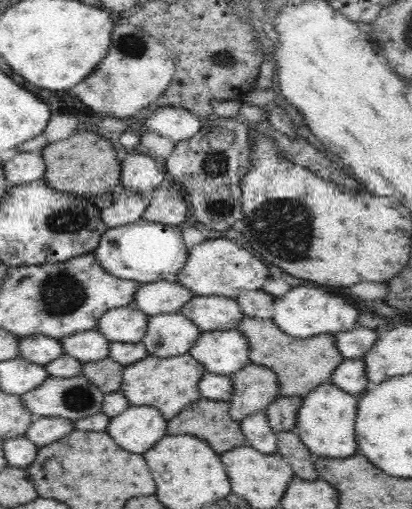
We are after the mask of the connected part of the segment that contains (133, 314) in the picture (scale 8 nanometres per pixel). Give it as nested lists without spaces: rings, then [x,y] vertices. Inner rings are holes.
[[[130,306],[107,310],[99,318],[96,329],[111,342],[137,343],[147,331],[150,316]]]

